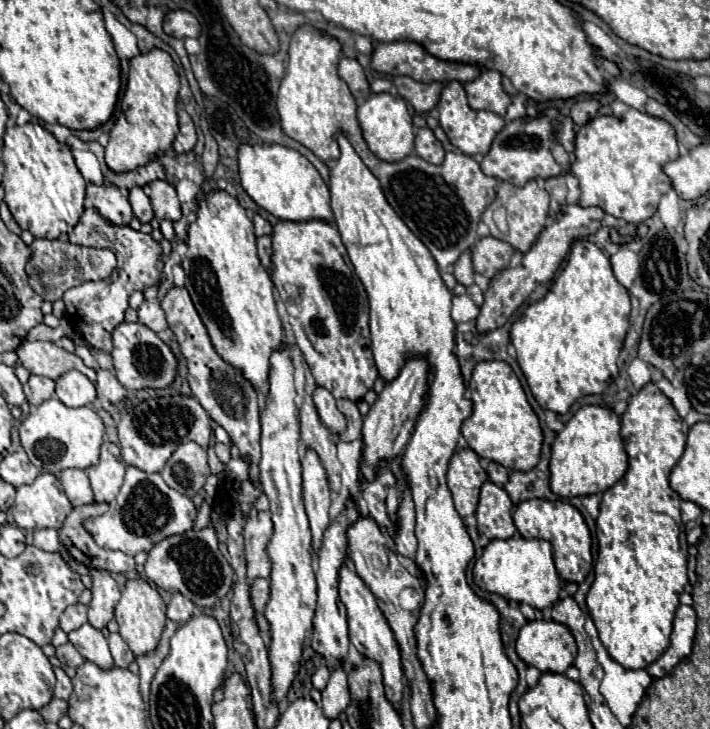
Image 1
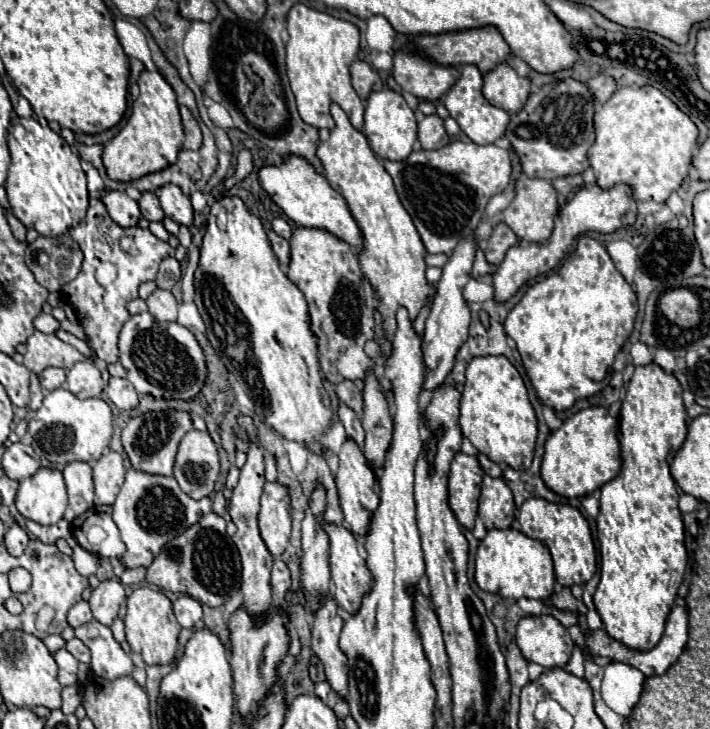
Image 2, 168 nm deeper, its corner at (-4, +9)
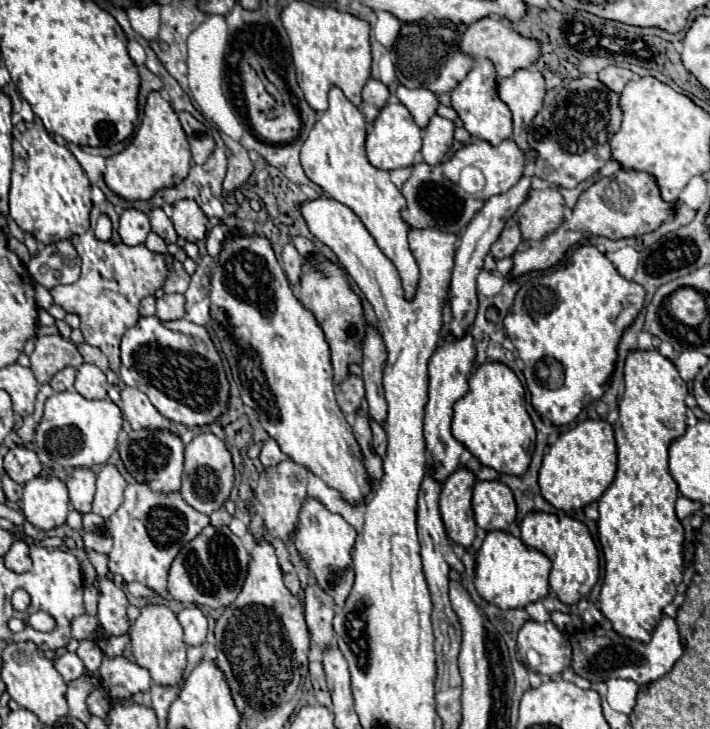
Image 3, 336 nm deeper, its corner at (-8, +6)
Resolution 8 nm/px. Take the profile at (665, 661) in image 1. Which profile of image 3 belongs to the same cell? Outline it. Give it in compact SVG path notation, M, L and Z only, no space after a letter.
M662 616L656 628L652 630L650 642L638 642L614 632L614 628L606 622L598 628L578 630L570 636L572 644L572 670L576 676L586 678L588 682L606 682L608 678L624 678L634 680L636 684L648 684L672 670L674 662L682 654L682 642L678 634L678 626L674 618Z

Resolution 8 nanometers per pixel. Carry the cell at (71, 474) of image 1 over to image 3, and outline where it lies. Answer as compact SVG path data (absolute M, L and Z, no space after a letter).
M74 468L66 480L66 486L70 492L70 502L82 514L88 514L92 508L94 482L96 482L96 474L90 468Z

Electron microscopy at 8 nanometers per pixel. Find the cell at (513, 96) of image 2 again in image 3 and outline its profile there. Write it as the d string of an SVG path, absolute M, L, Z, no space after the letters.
M518 70L514 76L498 80L498 96L508 104L514 118L512 140L524 150L528 148L526 128L540 112L544 94L546 82L538 70Z

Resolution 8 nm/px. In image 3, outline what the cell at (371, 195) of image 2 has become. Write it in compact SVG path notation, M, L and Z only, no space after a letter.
M338 86L330 88L328 108L320 114L318 122L310 130L302 150L300 162L306 176L318 184L330 198L346 204L366 226L366 230L376 240L378 248L394 262L400 272L406 298L414 296L418 286L420 270L408 246L408 224L402 220L400 210L404 208L404 196L392 184L386 170L374 168L364 152L366 142L366 122L358 106L354 106Z

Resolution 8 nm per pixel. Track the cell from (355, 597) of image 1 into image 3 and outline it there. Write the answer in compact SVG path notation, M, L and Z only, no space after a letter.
M308 498L300 510L296 528L290 534L298 554L306 560L308 570L314 574L318 586L332 596L332 600L342 606L354 584L354 568L352 568L352 548L356 542L356 530L340 516L330 512L320 500Z

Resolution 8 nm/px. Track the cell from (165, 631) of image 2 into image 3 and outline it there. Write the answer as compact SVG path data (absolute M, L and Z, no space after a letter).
M164 604L144 606L138 620L130 628L130 640L134 662L150 672L154 684L176 686L182 682L182 674L186 668L186 644L182 640L182 626L172 610L168 610Z

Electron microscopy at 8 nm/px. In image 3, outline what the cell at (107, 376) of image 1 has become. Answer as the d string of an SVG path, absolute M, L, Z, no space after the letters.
M124 388L122 392L122 414L130 422L132 430L148 428L148 430L168 430L172 434L178 434L184 442L192 438L192 430L168 422L148 400L148 396L142 390L136 388Z

